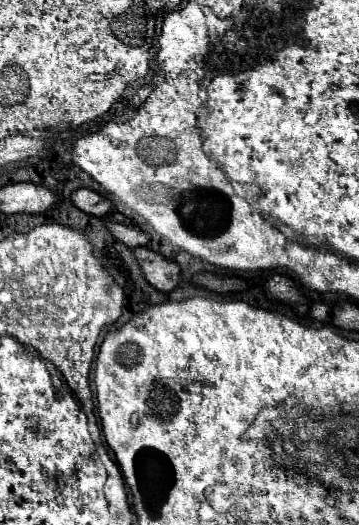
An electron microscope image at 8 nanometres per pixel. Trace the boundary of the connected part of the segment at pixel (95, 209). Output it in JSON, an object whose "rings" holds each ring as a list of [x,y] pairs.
{"rings":[[[78,189],[78,191],[74,191],[72,193],[72,203],[80,211],[84,211],[88,215],[96,215],[96,217],[106,215],[110,211],[110,207],[112,207],[108,199],[104,199],[102,195],[98,195],[92,189]]]}

